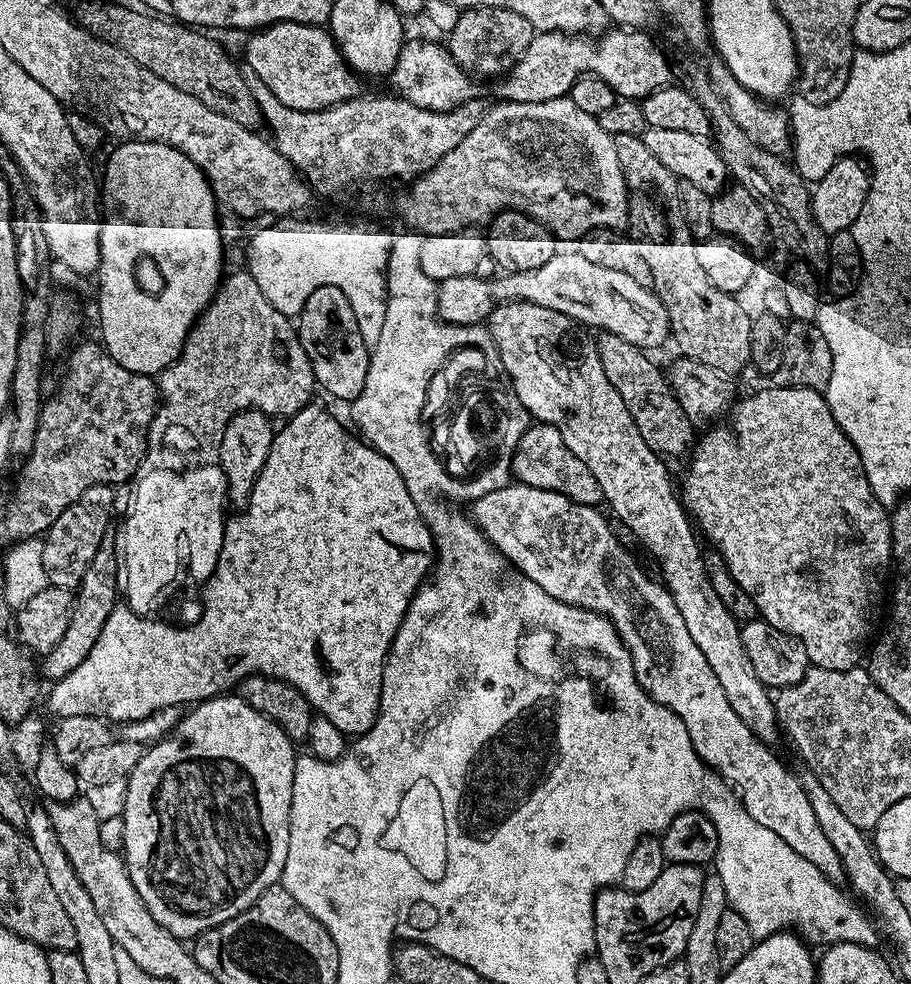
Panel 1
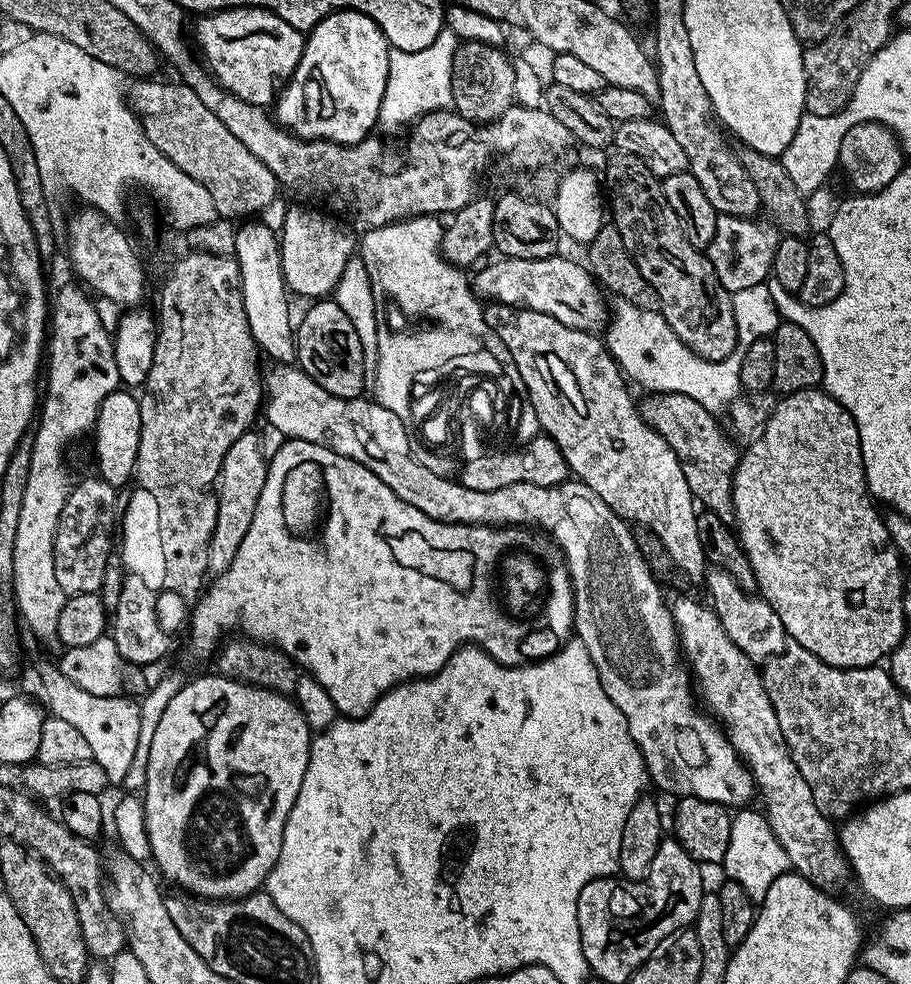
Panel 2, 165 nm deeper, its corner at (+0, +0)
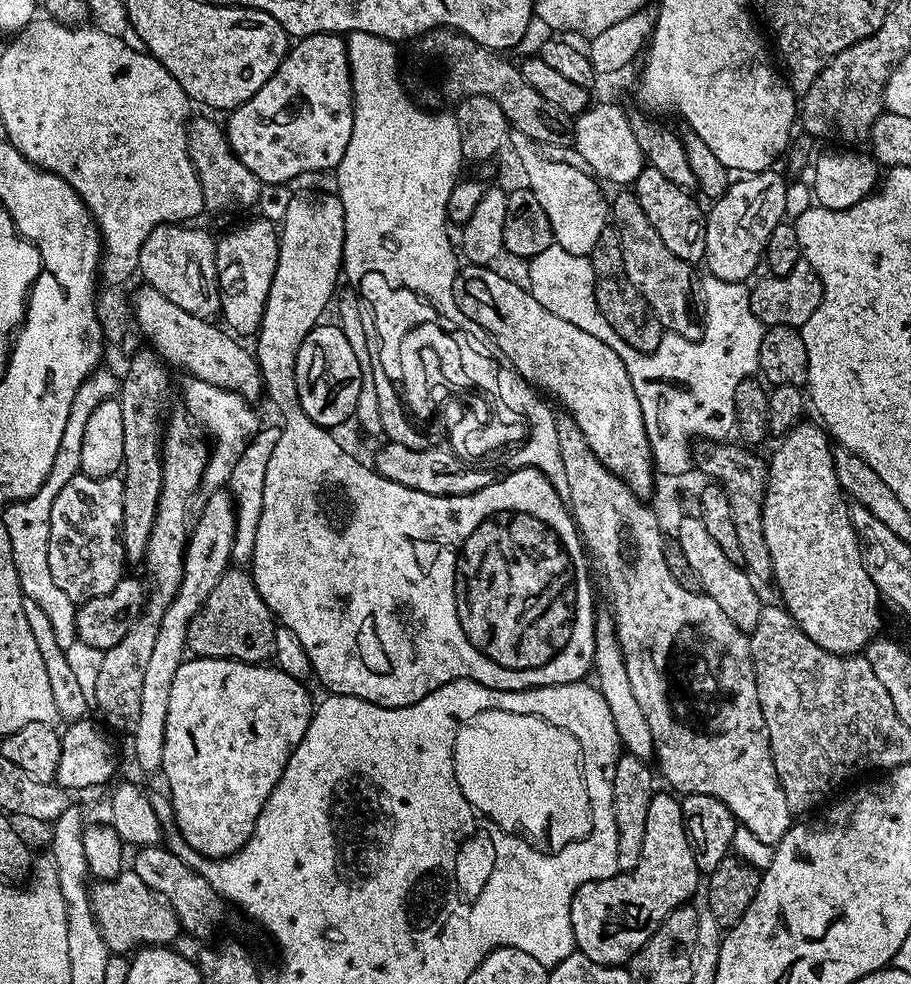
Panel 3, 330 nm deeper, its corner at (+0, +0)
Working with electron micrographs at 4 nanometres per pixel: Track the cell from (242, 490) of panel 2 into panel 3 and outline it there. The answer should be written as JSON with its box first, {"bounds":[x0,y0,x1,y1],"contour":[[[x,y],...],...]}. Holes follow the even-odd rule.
{"bounds":[130,491,236,773],"contour":[[[213,491],[204,504],[200,518],[195,519],[190,532],[190,539],[184,551],[184,573],[178,586],[178,594],[172,596],[170,606],[166,606],[166,614],[162,614],[162,622],[158,625],[158,638],[154,638],[154,651],[150,654],[148,665],[142,681],[142,707],[138,714],[138,726],[130,734],[132,752],[136,755],[136,764],[144,772],[159,773],[163,769],[162,746],[166,734],[166,714],[170,714],[170,686],[174,686],[174,674],[178,674],[178,666],[182,666],[188,652],[188,631],[190,622],[194,622],[194,614],[202,610],[206,598],[210,598],[210,590],[218,586],[218,578],[222,578],[232,564],[232,551],[236,537],[236,501],[231,491]]]}

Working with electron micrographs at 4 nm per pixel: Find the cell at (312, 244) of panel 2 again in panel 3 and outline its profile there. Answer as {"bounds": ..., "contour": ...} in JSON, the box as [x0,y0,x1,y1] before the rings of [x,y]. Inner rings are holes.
{"bounds":[250,190,596,708],"contour":[[[301,190],[295,191],[292,200],[287,207],[286,216],[280,223],[279,233],[279,252],[277,258],[277,266],[275,274],[271,282],[267,304],[263,312],[260,328],[256,333],[256,344],[254,343],[254,355],[256,361],[259,363],[260,376],[262,388],[265,397],[269,398],[273,406],[282,418],[280,422],[280,437],[278,443],[274,446],[274,454],[270,454],[270,463],[266,466],[266,486],[262,486],[262,519],[258,522],[260,529],[258,530],[258,538],[254,538],[254,554],[252,555],[252,562],[250,571],[252,574],[252,581],[258,590],[258,594],[262,594],[262,598],[268,602],[268,609],[272,611],[273,616],[283,627],[294,630],[294,635],[298,637],[298,642],[302,642],[302,646],[306,646],[306,655],[310,658],[310,662],[314,666],[315,679],[320,679],[322,683],[328,687],[329,693],[337,696],[353,696],[354,698],[362,698],[363,700],[373,700],[378,706],[386,706],[387,708],[401,708],[402,706],[410,706],[414,702],[418,702],[422,698],[426,698],[426,694],[430,694],[434,690],[438,690],[442,686],[446,686],[446,682],[454,682],[455,680],[473,680],[487,688],[494,690],[506,690],[507,692],[517,692],[525,688],[541,688],[542,686],[554,686],[555,684],[569,684],[575,680],[584,680],[585,677],[593,671],[594,668],[594,626],[596,625],[596,618],[594,615],[594,607],[592,608],[592,580],[588,577],[588,564],[590,568],[590,560],[586,555],[586,545],[580,535],[580,529],[577,528],[575,520],[572,518],[569,505],[555,492],[554,486],[551,485],[543,473],[537,468],[520,466],[517,472],[512,472],[509,476],[493,479],[490,486],[486,486],[477,492],[470,494],[462,494],[461,496],[435,496],[434,494],[426,494],[425,492],[412,492],[406,486],[402,486],[398,482],[390,482],[386,478],[382,478],[375,467],[363,464],[356,456],[351,456],[338,441],[335,440],[333,433],[328,430],[318,430],[316,425],[311,423],[308,415],[302,409],[301,399],[298,398],[297,392],[297,378],[295,376],[296,356],[298,350],[301,348],[302,342],[306,338],[306,334],[321,321],[322,312],[325,310],[335,288],[338,278],[342,272],[344,244],[345,244],[345,210],[341,204],[339,195],[335,193],[328,194],[326,192],[318,192],[316,190]]]}

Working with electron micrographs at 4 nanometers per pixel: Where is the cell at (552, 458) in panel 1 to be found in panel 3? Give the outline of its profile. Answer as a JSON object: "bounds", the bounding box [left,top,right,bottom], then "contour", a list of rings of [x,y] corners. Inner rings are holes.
{"bounds":[374,442,494,496],"contour":[[[388,442],[385,445],[385,448],[380,448],[376,452],[376,461],[374,461],[376,472],[390,482],[398,482],[402,486],[406,486],[413,493],[461,496],[490,486],[494,479],[493,473],[488,473],[484,468],[467,468],[469,465],[449,451],[447,447],[444,449],[429,446],[419,452],[402,444]]]}

